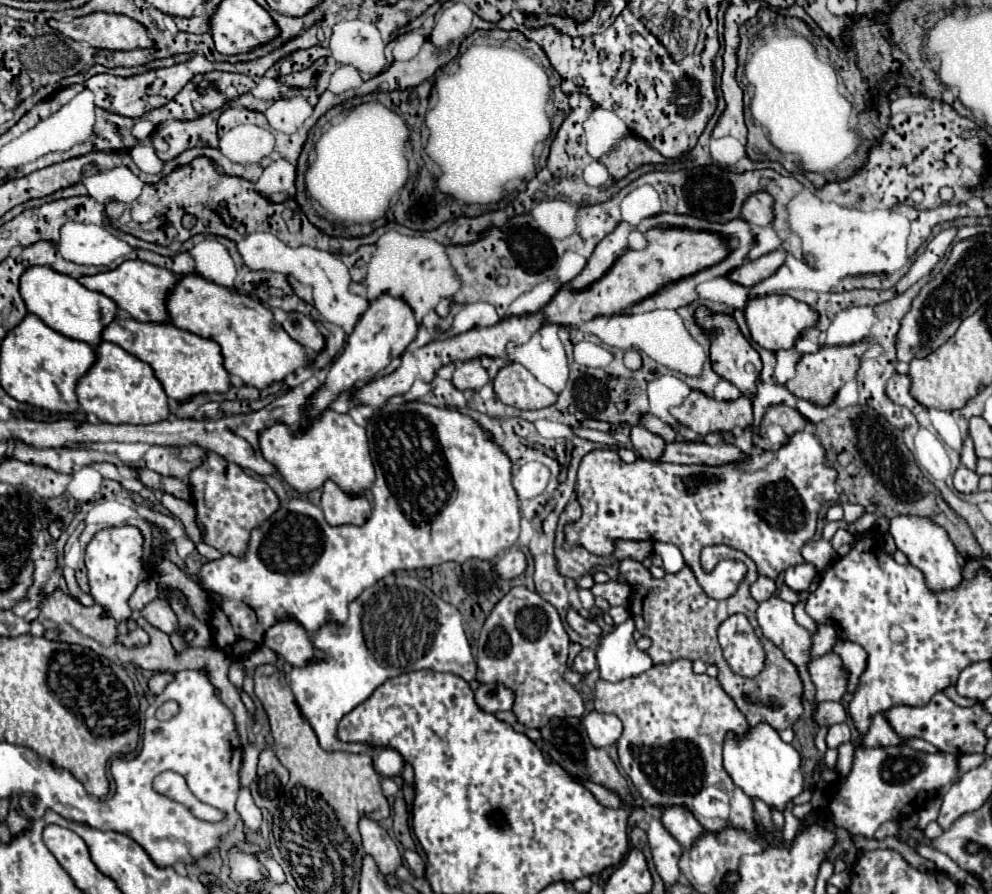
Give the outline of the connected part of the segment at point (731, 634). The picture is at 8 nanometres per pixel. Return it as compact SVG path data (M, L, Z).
M734 614L722 622L717 636L724 658L736 674L754 678L764 668L762 644L742 614Z

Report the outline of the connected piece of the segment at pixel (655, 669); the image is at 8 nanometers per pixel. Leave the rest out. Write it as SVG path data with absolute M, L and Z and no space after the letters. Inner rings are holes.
M674 660L672 664L652 666L644 674L622 682L598 680L594 710L612 712L622 720L624 732L616 744L620 766L648 804L660 808L684 806L708 832L720 832L720 828L728 826L742 830L754 828L752 798L748 798L722 768L726 734L734 732L736 736L744 736L750 726L716 678L694 674L690 660ZM706 786L718 786L728 794L728 818L704 818L694 812L692 798Z

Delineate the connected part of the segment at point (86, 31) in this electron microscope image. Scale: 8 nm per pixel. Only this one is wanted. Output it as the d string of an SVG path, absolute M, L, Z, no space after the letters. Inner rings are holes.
M90 14L82 18L74 18L72 22L48 20L48 24L62 32L64 36L76 42L88 42L94 48L104 50L138 50L152 48L154 40L148 30L122 14Z

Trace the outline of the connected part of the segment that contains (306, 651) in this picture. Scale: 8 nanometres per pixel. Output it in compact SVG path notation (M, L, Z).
M280 620L278 624L274 624L266 632L264 644L296 668L308 666L314 658L314 646L306 630L294 620Z

